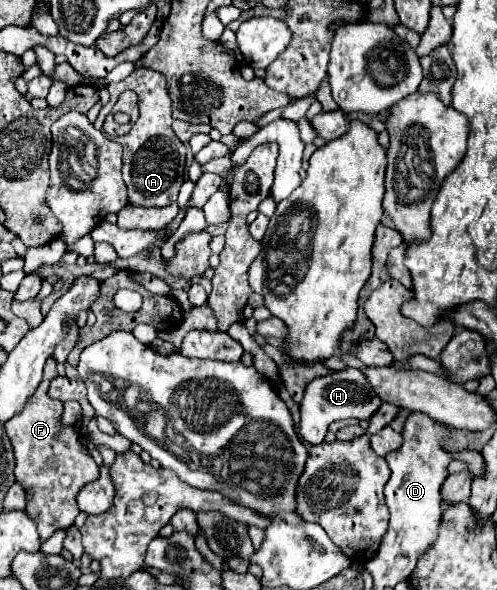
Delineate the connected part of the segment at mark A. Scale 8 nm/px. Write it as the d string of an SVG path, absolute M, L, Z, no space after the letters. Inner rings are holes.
M139 68L131 72L125 80L109 84L107 86L111 100L107 106L101 108L99 116L95 120L95 128L103 131L105 116L115 106L117 98L125 90L133 90L139 96L139 118L133 124L133 128L125 136L117 136L117 140L123 146L123 180L129 192L129 202L135 206L169 206L177 200L179 188L183 184L183 172L185 172L185 146L177 140L177 136L171 130L171 98L167 94L167 82L165 76Z

